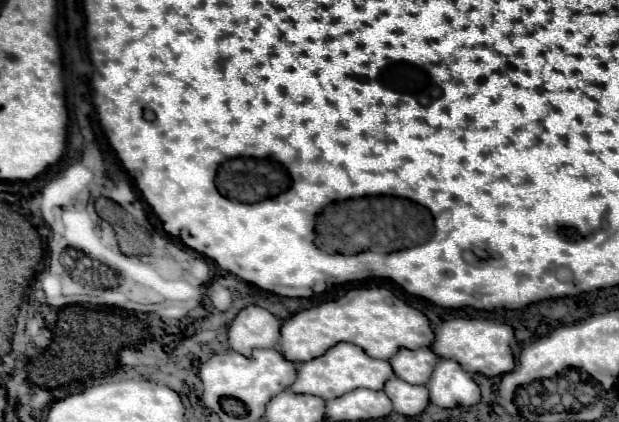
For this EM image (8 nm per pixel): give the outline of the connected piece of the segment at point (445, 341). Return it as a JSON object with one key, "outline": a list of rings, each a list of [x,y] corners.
{"outline":[[[454,318],[434,330],[434,342],[430,348],[440,358],[456,360],[470,374],[500,376],[514,368],[514,356],[510,350],[512,338],[514,330],[508,324],[480,318]]]}

